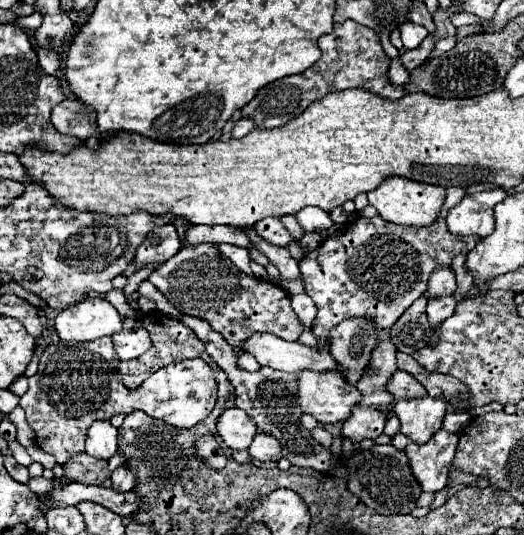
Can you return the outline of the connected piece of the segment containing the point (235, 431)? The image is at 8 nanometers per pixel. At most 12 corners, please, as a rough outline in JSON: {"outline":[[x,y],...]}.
{"outline":[[226,408],[216,434],[232,450],[246,450],[258,432],[240,408]]}

